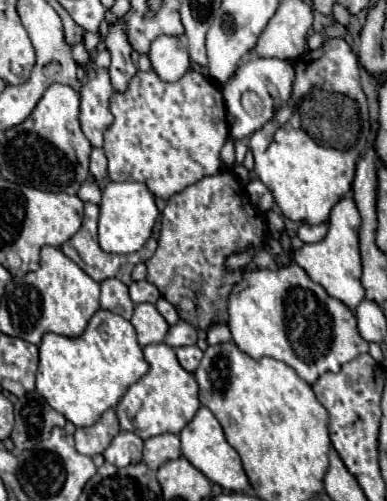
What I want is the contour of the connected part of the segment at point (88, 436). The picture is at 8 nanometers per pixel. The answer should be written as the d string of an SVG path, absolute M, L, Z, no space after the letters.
M113 413L104 414L95 425L79 427L75 431L77 451L89 457L103 453L119 430L118 420Z

